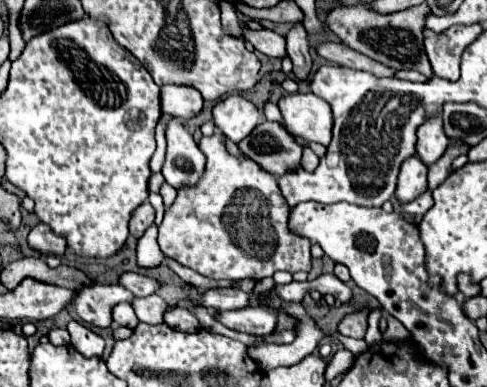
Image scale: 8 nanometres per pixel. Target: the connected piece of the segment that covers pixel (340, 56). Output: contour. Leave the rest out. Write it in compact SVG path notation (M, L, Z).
M323 43L323 45L319 45L317 53L321 57L325 57L327 61L331 61L335 65L341 65L341 67L369 71L375 77L395 77L395 69L391 69L383 63L377 63L377 61L369 59L367 55L361 55L361 53L353 51L347 45L341 45L341 43Z

